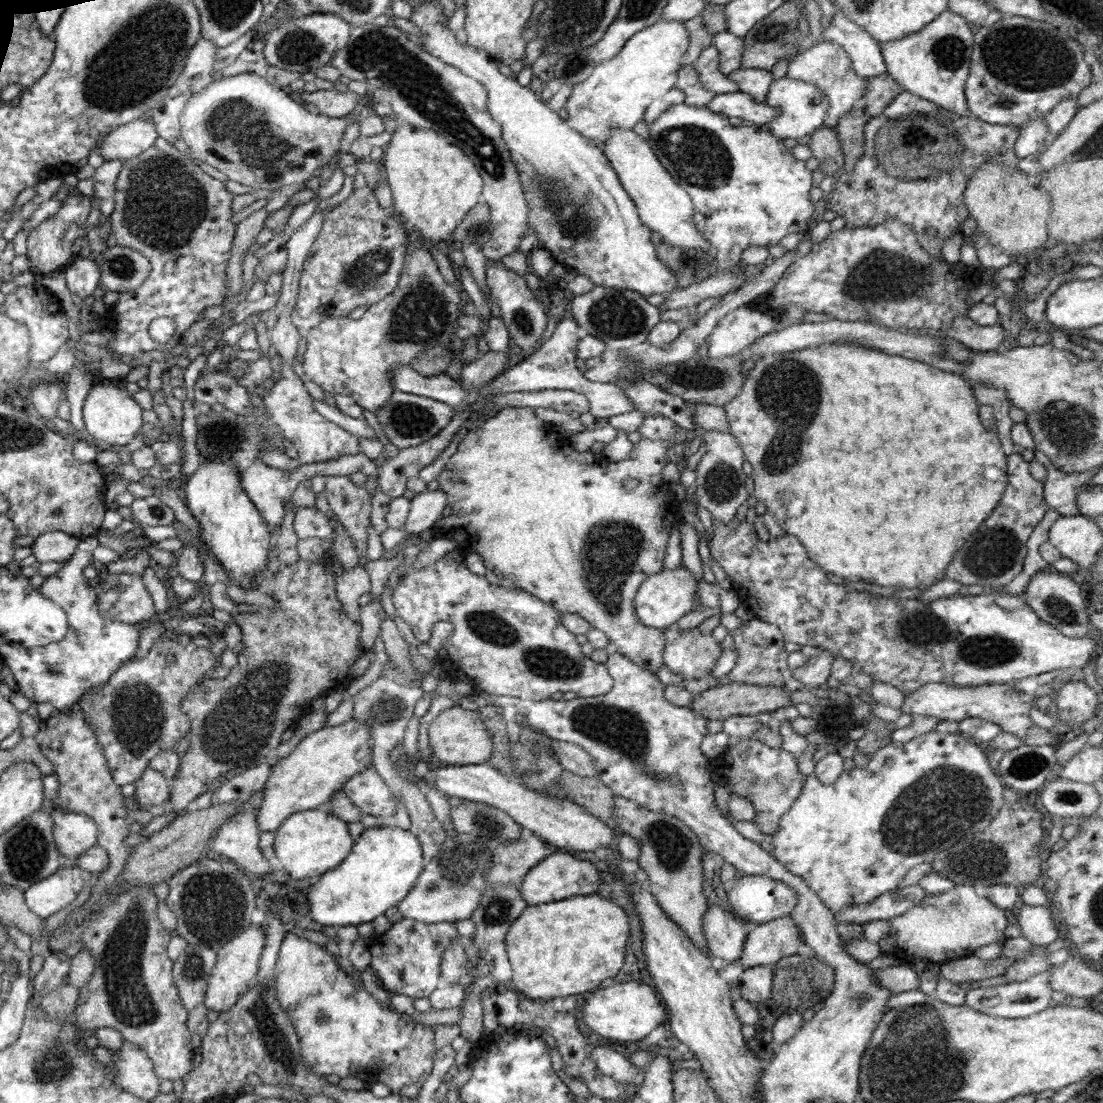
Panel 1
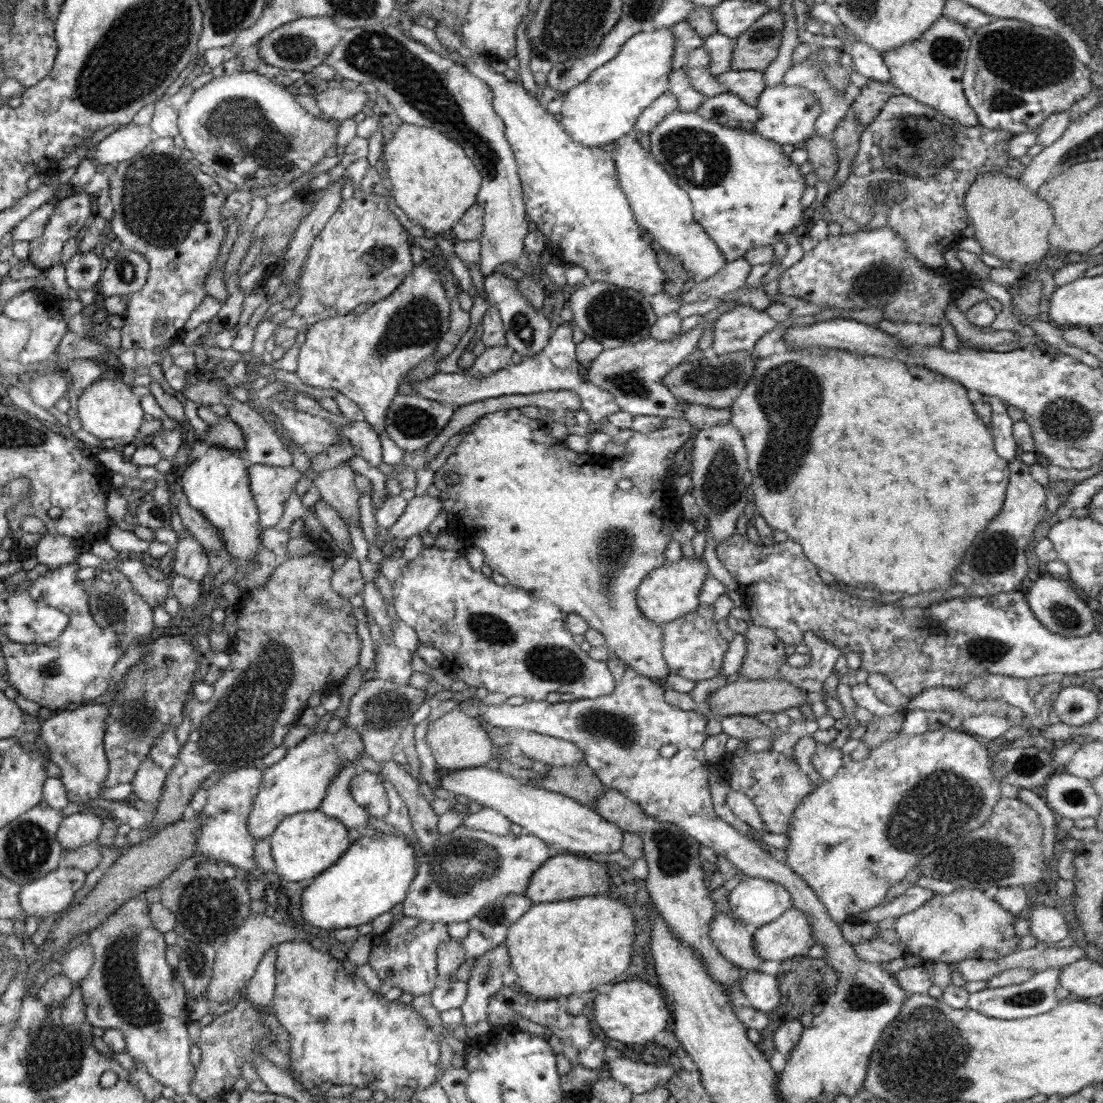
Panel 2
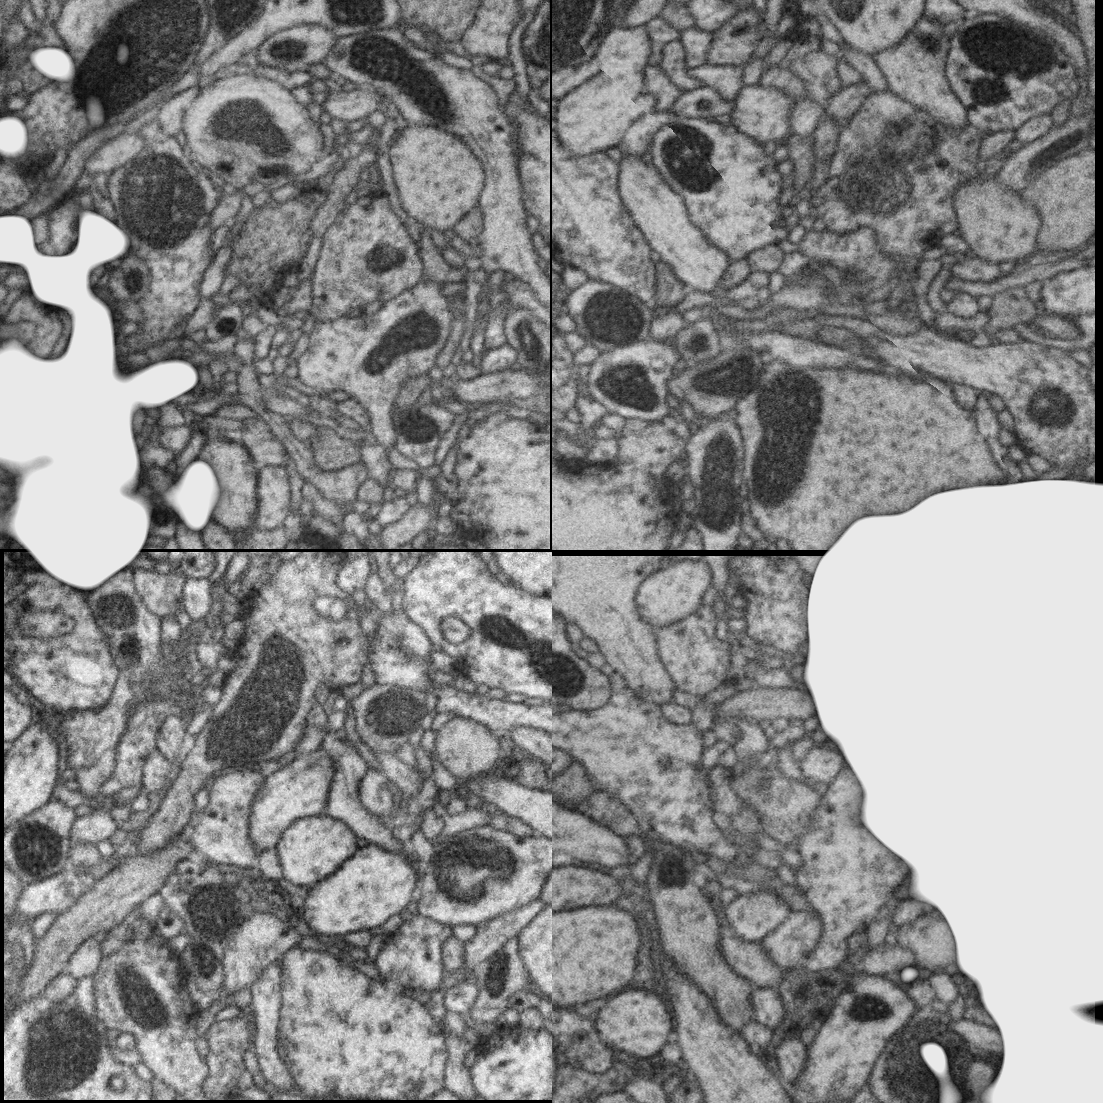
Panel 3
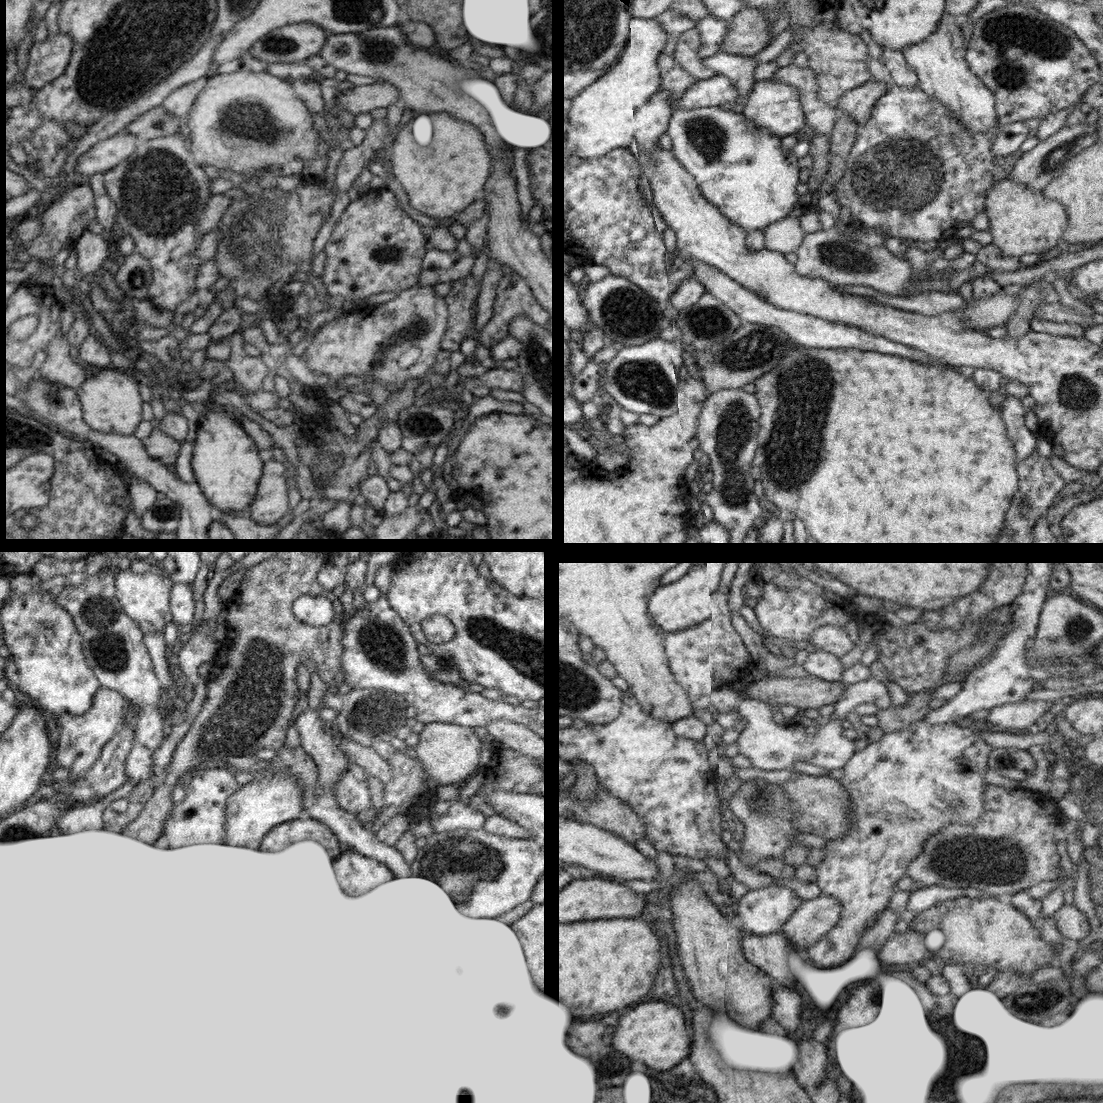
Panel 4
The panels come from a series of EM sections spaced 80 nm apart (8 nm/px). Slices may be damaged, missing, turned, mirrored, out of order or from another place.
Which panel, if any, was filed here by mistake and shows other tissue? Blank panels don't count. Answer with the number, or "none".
none

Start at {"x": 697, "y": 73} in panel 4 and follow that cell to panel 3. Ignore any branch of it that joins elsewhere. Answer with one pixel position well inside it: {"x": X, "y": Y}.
{"x": 674, "y": 61}

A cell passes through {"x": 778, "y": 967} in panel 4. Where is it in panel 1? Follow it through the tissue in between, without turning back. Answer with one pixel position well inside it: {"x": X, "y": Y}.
{"x": 725, "y": 933}

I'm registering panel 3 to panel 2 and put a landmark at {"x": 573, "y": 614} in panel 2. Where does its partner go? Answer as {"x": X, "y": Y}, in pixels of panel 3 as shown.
{"x": 570, "y": 624}

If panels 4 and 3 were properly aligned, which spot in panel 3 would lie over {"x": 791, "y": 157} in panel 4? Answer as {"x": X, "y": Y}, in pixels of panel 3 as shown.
{"x": 766, "y": 169}

